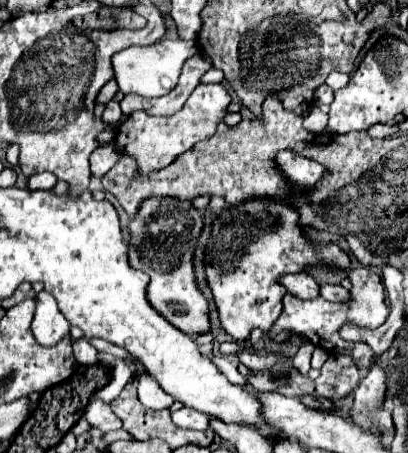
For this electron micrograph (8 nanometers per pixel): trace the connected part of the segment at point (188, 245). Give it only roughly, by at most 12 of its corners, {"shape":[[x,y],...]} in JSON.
{"shape":[[150,198],[130,222],[128,258],[148,300],[190,336],[208,300],[190,262],[202,214]]}

